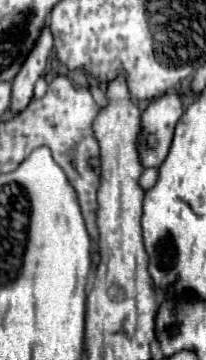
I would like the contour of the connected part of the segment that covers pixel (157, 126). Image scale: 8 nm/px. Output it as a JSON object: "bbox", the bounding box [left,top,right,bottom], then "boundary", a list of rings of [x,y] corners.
{"bbox":[138,94,184,168],"boundary":[[[164,94],[158,100],[152,100],[140,116],[140,134],[138,134],[138,154],[144,168],[160,168],[166,160],[174,126],[184,114],[178,94]]]}

